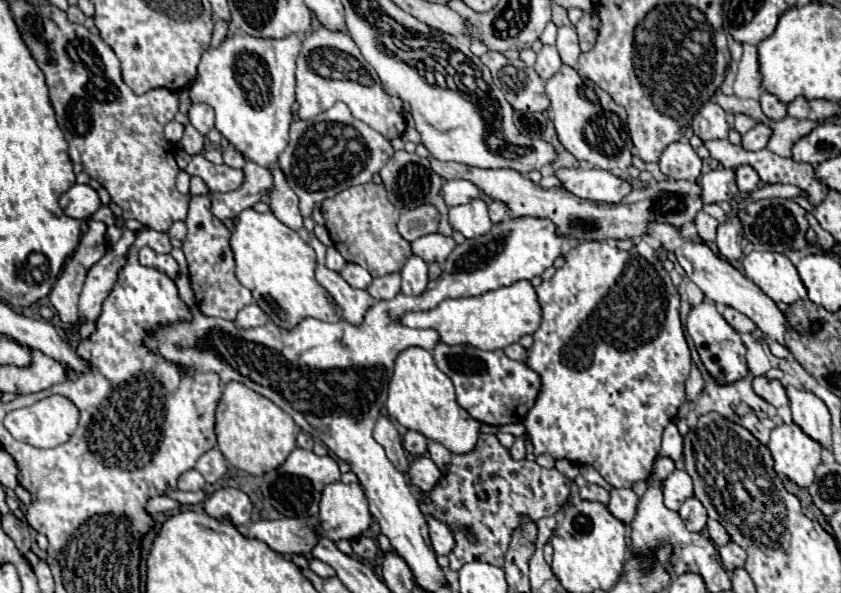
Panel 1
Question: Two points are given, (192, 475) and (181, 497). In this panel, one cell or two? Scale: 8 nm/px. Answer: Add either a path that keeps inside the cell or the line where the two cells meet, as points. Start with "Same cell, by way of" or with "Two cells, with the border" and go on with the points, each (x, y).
Two cells, with the border (177, 489), (182, 491), (193, 492), (198, 492), (199, 490), (205, 489)

